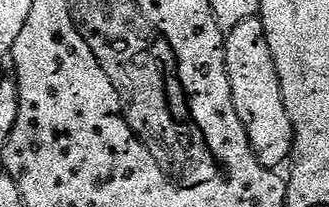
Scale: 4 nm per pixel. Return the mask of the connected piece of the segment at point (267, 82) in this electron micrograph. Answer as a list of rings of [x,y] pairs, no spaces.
[[[257,18],[241,22],[241,26],[230,29],[223,42],[225,66],[229,74],[229,86],[233,94],[233,106],[237,110],[237,118],[241,118],[241,126],[245,126],[245,134],[249,134],[249,146],[253,146],[253,154],[261,166],[279,170],[290,161],[295,131],[293,122],[289,122],[289,110],[285,110],[285,98],[281,94],[281,82],[277,78],[277,66],[273,62],[273,54],[269,54],[269,42],[265,34],[265,26]]]

